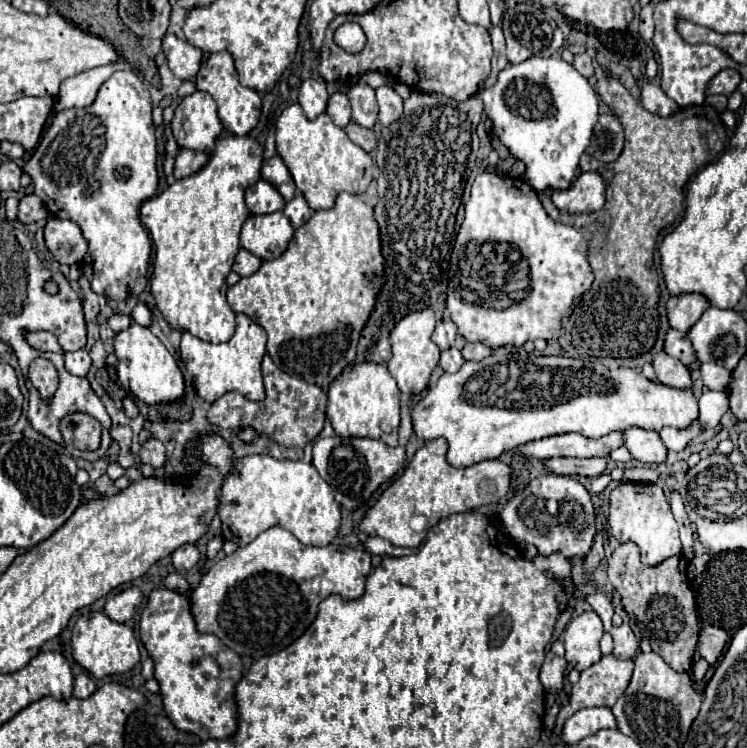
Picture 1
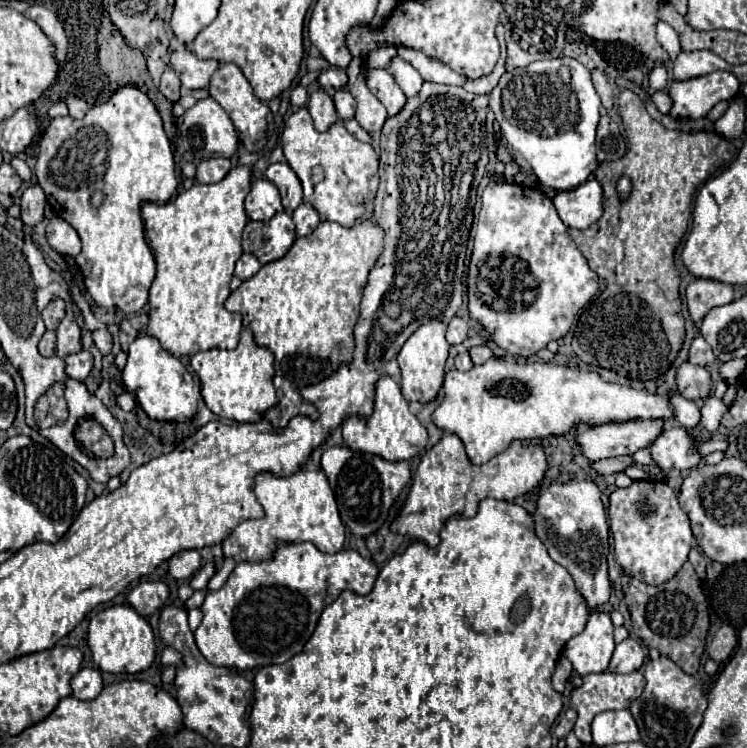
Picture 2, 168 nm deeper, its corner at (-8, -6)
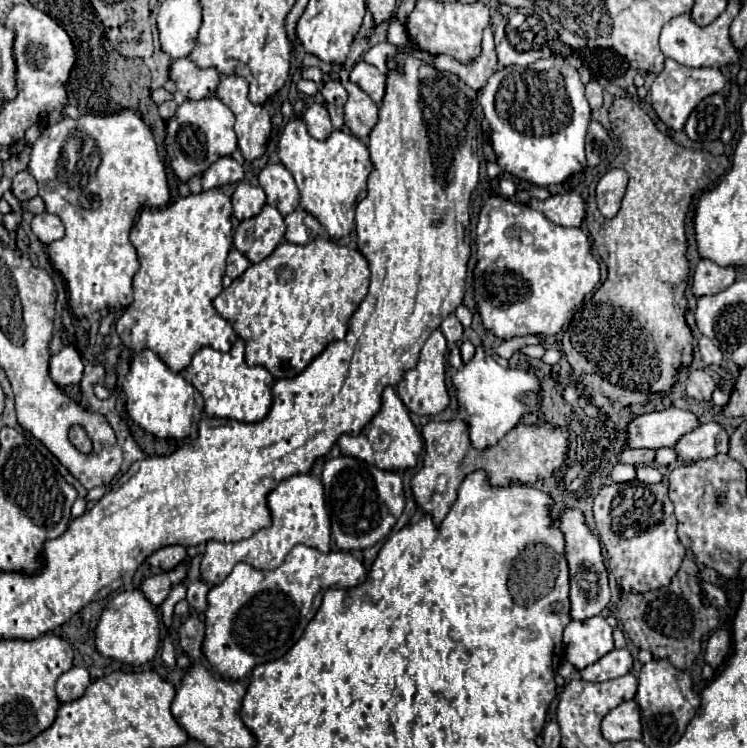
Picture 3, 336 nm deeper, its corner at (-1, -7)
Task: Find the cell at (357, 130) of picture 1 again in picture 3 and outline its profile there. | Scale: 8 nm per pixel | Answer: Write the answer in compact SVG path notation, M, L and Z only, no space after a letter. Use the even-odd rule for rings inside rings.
M326 104L328 112L330 112L330 118L332 118L332 124L334 128L344 128L344 114L342 114L342 106L334 106L334 104Z

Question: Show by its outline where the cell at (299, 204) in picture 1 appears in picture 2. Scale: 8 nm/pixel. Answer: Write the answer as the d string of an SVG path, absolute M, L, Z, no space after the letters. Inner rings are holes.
M301 203L295 211L293 211L293 223L297 227L297 235L309 235L317 225L319 225L319 213L309 205L309 203Z

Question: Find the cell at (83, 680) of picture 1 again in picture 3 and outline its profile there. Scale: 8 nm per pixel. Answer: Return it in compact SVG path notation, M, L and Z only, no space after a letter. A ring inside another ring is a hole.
M70 668L56 682L56 696L60 702L72 702L84 694L90 684L90 674L86 668Z

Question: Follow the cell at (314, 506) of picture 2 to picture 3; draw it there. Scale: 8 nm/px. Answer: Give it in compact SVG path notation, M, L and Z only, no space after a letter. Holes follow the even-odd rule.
M312 474L292 476L272 490L272 526L254 532L250 538L240 542L226 544L210 540L200 564L202 580L212 586L220 584L232 572L236 562L246 562L256 570L274 570L284 562L284 556L296 544L304 544L320 552L330 552L330 516L324 502L324 488L322 480Z

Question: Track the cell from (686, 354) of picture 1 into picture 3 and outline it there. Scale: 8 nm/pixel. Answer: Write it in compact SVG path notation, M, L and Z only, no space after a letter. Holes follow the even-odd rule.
M706 336L700 340L700 352L702 352L702 358L704 358L706 364L718 366L718 364L722 362L722 352L720 352L720 348L718 348L710 338L706 338Z

